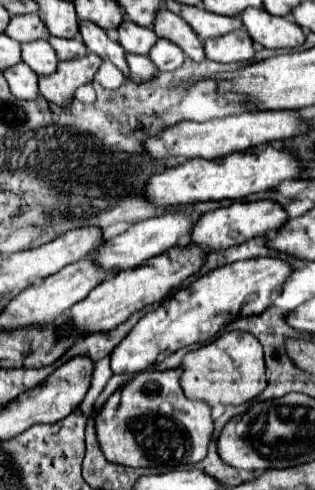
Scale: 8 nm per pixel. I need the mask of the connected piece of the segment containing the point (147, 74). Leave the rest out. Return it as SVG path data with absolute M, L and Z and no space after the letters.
M127 54L127 64L129 64L129 78L137 84L149 82L157 76L157 66L147 58L147 56L133 56Z

